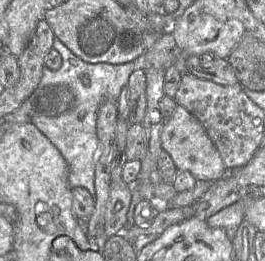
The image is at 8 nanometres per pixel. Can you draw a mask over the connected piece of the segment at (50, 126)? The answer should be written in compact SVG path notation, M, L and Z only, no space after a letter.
M56 36L53 41L53 49L60 53L62 66L59 70L53 71L45 65L39 86L67 84L75 95L75 105L59 116L34 117L31 123L57 147L65 158L69 168L68 182L71 188L86 188L96 201L95 170L99 147L97 135L98 109L105 100L118 101L122 88L128 85L130 75L141 68L141 64L138 61L123 64L88 63L76 56Z

